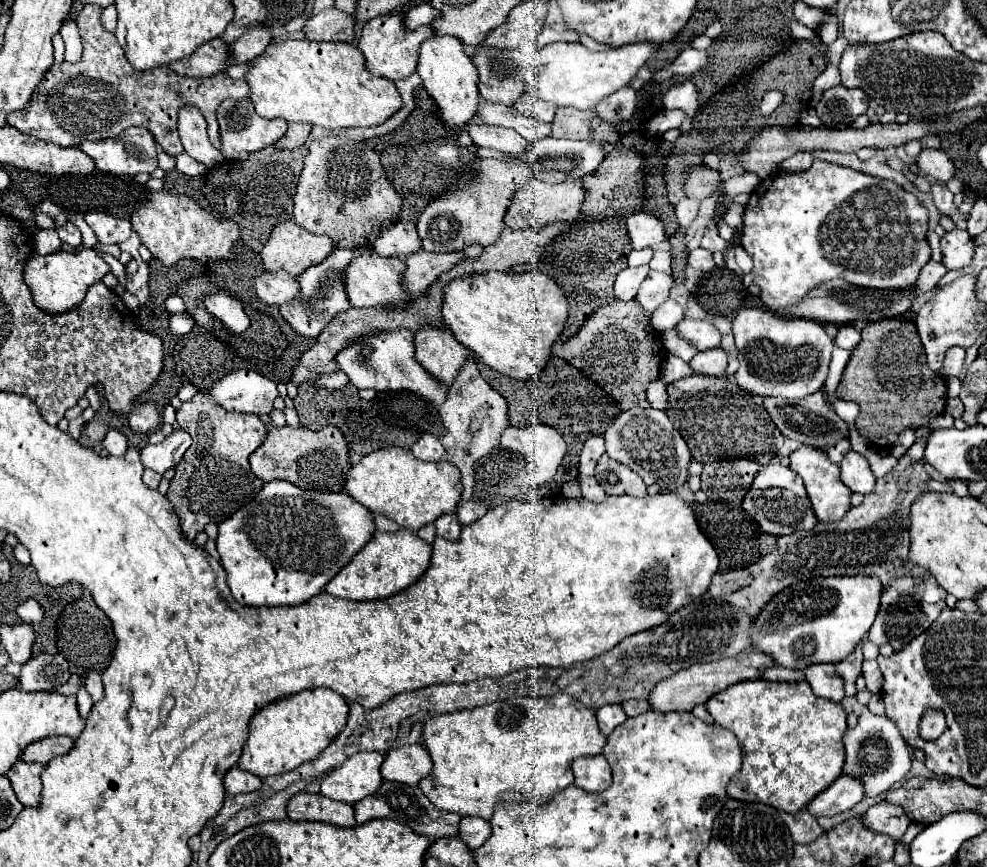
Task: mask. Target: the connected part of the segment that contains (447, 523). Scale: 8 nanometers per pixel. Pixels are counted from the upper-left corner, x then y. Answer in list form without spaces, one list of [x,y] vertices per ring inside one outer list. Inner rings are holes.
[[[442,514],[434,522],[434,526],[436,526],[436,534],[442,536],[442,538],[448,538],[448,540],[458,540],[460,538],[462,526],[460,526],[456,514]]]

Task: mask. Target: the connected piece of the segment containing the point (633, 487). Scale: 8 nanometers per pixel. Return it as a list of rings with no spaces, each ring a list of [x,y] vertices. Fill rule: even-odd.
[[[608,454],[598,458],[594,476],[608,494],[630,494],[638,498],[646,496],[646,484],[642,484],[642,478],[624,464],[612,460]]]

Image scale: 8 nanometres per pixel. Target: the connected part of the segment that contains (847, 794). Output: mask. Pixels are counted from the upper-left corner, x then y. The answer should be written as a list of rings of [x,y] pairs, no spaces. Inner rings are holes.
[[[840,776],[824,792],[814,796],[814,800],[806,806],[806,810],[816,818],[836,816],[848,812],[862,798],[864,798],[862,784],[858,784],[858,780],[850,780],[850,776]]]

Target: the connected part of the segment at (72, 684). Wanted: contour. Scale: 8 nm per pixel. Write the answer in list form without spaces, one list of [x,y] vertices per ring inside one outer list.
[[[72,674],[69,681],[60,686],[56,687],[54,689],[50,689],[47,692],[53,693],[57,692],[59,694],[63,695],[75,695],[76,692],[83,686],[81,678],[77,674]]]

